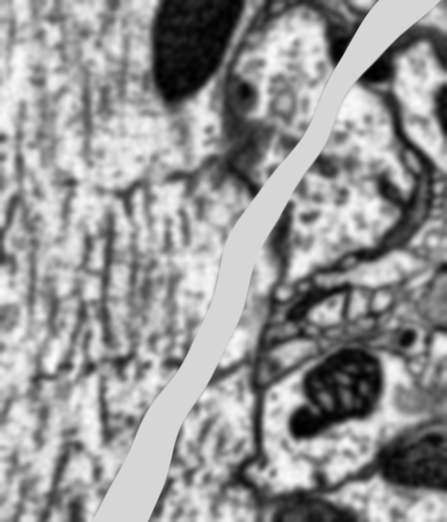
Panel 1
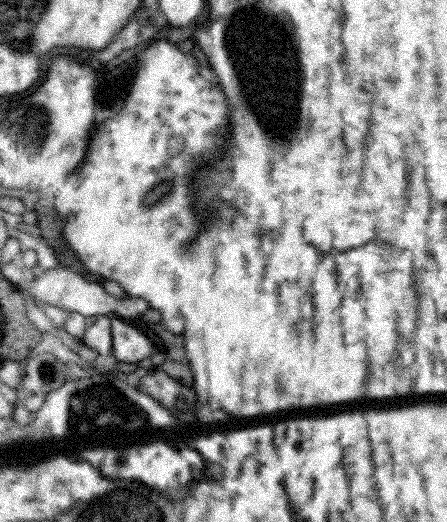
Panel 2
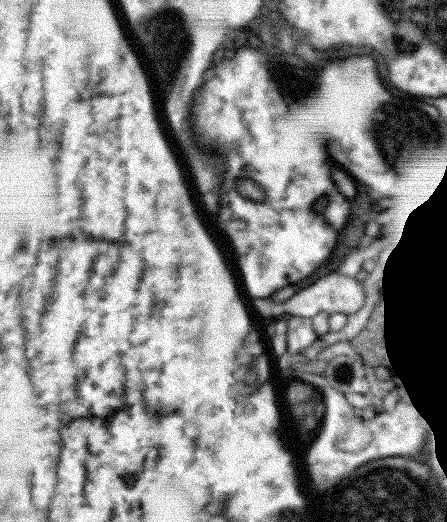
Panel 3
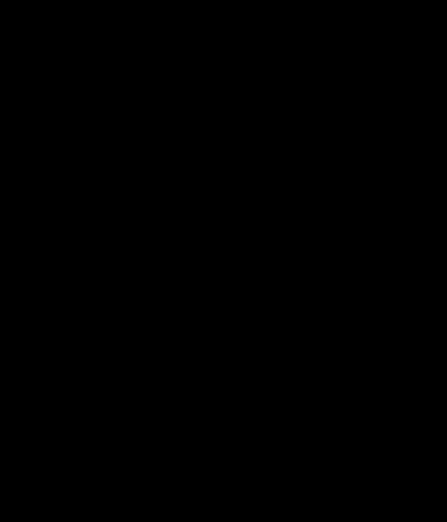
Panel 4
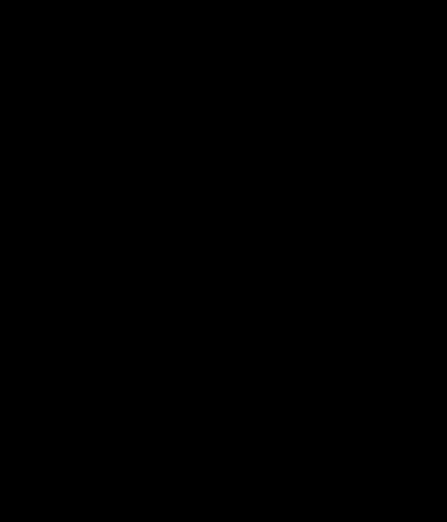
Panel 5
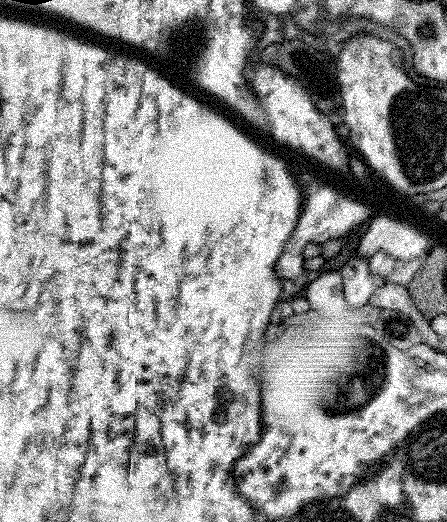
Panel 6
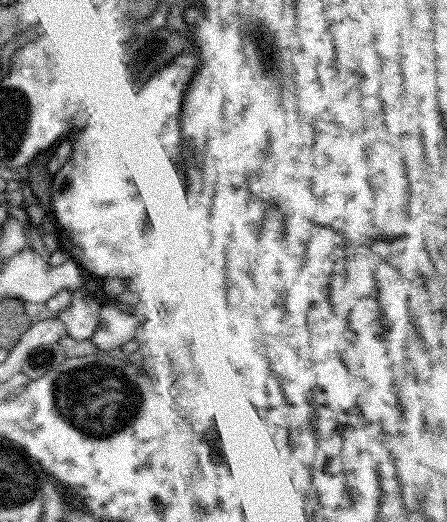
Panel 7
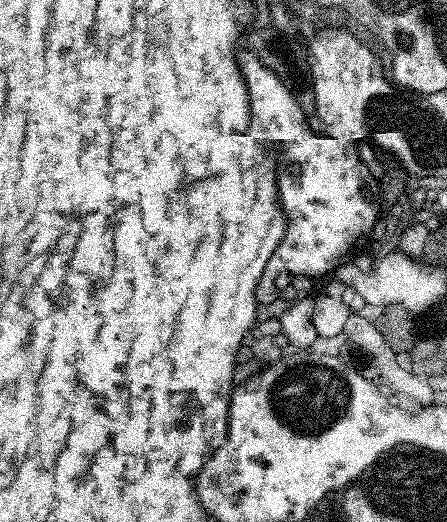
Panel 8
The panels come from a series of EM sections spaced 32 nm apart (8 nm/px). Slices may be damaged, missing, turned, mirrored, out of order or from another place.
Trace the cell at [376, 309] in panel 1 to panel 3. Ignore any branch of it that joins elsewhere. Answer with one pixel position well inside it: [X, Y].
[321, 324]

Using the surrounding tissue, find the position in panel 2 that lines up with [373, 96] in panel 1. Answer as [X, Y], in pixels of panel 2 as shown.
[106, 123]

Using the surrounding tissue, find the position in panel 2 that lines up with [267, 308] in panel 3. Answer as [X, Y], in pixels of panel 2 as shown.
[131, 308]

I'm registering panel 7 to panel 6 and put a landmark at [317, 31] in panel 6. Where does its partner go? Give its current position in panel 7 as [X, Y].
[138, 21]

